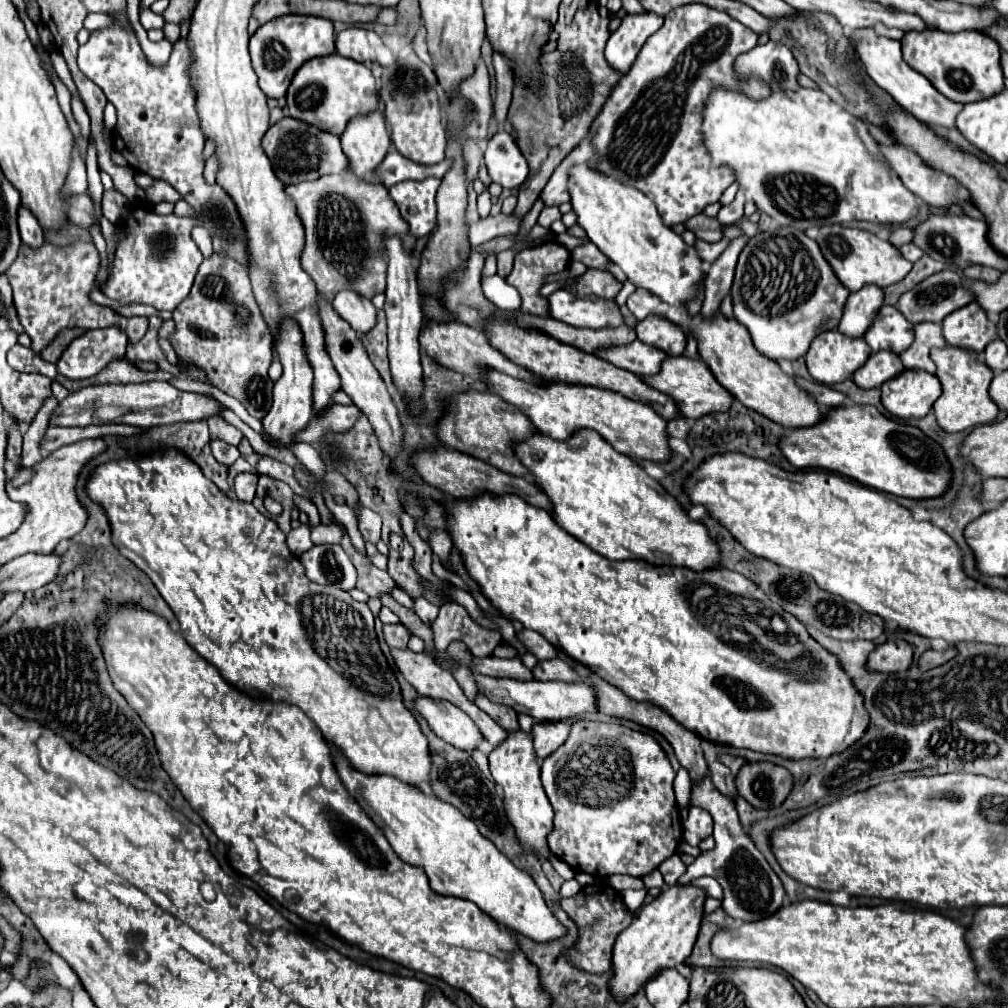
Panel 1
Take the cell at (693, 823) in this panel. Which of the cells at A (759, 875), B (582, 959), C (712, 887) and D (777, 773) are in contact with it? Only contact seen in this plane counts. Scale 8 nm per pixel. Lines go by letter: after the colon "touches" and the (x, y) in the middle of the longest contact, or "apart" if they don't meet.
A: touches (706, 811)
B: apart
C: apart
D: apart

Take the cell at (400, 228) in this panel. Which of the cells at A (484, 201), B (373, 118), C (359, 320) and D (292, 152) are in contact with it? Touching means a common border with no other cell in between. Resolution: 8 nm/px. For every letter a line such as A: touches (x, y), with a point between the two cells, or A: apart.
A: apart
B: touches (358, 175)
C: touches (354, 291)
D: touches (318, 177)

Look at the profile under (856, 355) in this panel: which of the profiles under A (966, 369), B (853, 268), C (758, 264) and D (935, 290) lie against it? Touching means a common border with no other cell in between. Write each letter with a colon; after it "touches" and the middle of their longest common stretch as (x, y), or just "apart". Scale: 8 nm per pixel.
A: apart
B: apart
C: touches (810, 343)
D: apart

